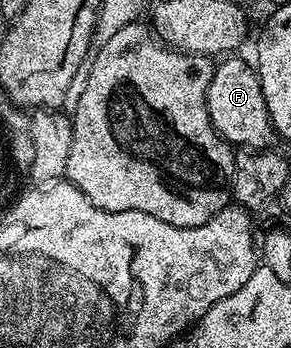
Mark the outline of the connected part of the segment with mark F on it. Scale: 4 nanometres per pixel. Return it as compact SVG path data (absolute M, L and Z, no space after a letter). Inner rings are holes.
M227 57L216 66L213 77L209 81L207 90L207 108L211 124L217 129L219 136L227 143L239 149L267 149L272 146L273 128L269 109L265 105L265 97L261 93L261 81L259 80L258 70L250 62L242 63L239 57Z

